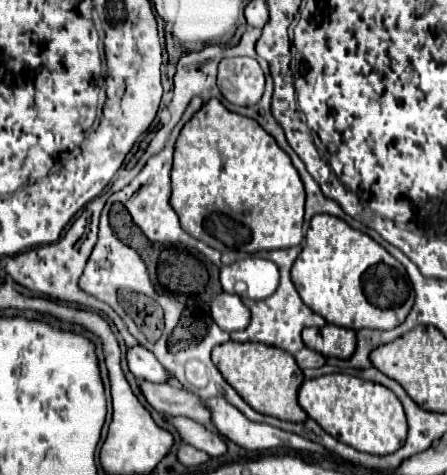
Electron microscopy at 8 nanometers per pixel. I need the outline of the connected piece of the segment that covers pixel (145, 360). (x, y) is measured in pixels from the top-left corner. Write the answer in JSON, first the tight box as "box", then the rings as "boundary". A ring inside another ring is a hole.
{"box":[128,346,168,382],"boundary":[[[136,346],[128,350],[128,368],[138,380],[148,380],[148,382],[168,382],[168,372],[164,366],[154,358],[150,350],[144,346]]]}

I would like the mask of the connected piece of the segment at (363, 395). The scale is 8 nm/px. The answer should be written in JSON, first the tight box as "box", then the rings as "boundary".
{"box":[298,374,408,454],"boundary":[[[326,374],[314,380],[306,380],[300,386],[298,402],[304,412],[330,436],[360,452],[392,454],[406,440],[408,422],[400,400],[386,386],[376,382],[366,382],[348,374]]]}

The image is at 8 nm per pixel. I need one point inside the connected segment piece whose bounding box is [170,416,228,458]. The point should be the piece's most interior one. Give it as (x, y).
(196, 435)

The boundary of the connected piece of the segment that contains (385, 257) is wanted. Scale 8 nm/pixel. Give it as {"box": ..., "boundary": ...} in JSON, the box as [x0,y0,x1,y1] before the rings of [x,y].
{"box":[292,214,414,330],"boundary":[[[318,214],[310,220],[310,228],[306,232],[306,248],[300,252],[292,266],[292,282],[304,304],[310,306],[316,314],[324,316],[326,322],[352,330],[392,330],[406,320],[414,304],[414,290],[404,266],[368,234],[350,228],[344,220],[330,214]]]}

